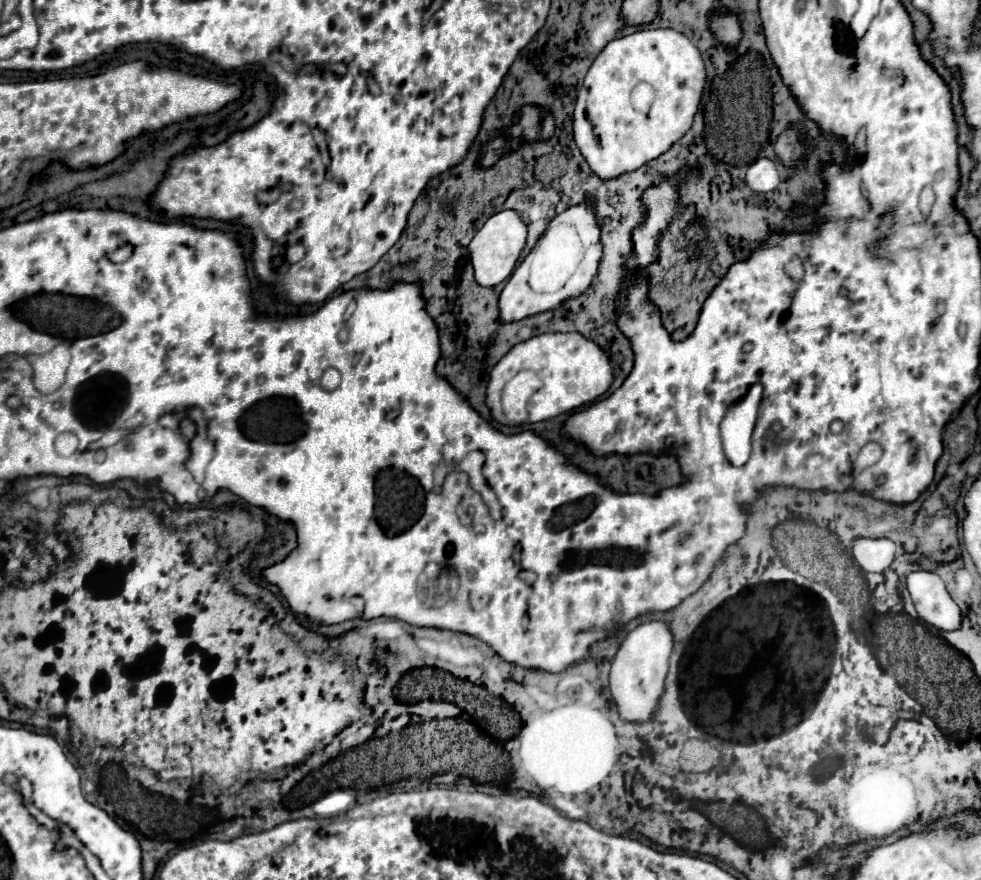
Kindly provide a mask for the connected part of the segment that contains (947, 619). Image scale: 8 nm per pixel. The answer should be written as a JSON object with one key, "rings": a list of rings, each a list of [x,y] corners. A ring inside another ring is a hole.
{"rings":[[[914,571],[906,579],[918,611],[918,619],[940,631],[956,631],[962,625],[962,611],[948,595],[942,579],[930,571]]]}

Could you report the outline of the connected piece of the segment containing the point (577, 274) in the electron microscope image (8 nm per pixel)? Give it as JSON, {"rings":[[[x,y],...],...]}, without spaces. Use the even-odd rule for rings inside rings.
{"rings":[[[574,205],[568,211],[560,213],[548,225],[546,233],[538,239],[536,247],[516,267],[506,287],[502,289],[498,301],[500,323],[520,321],[524,317],[554,309],[570,297],[578,297],[590,287],[598,271],[600,257],[602,257],[600,227],[594,217],[594,211],[588,205]]]}

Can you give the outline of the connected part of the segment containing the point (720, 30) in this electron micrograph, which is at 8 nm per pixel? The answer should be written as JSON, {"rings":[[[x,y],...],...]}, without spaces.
{"rings":[[[732,13],[712,17],[712,31],[716,31],[716,37],[722,43],[728,43],[728,47],[734,47],[742,35],[742,27],[740,27],[736,15],[732,15]]]}

